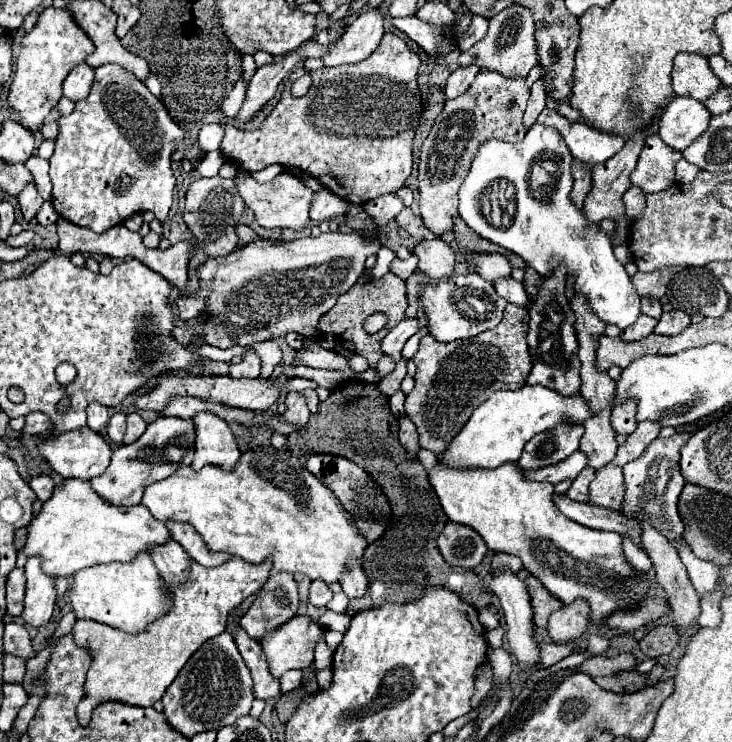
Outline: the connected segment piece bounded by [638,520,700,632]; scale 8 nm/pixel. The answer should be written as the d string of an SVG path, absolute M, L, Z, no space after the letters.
M638 520L638 522L642 524L642 544L644 544L644 548L646 548L650 560L652 560L652 564L654 564L656 580L658 580L658 584L666 590L666 596L670 596L670 608L672 608L674 624L676 624L680 630L684 630L684 628L688 628L690 632L698 630L700 598L698 598L698 594L696 594L696 590L694 590L688 574L686 574L684 564L682 564L680 558L678 558L676 548L674 548L674 546L670 544L670 540L668 540L662 532L658 532L654 526L650 526L650 524L644 522L644 520Z

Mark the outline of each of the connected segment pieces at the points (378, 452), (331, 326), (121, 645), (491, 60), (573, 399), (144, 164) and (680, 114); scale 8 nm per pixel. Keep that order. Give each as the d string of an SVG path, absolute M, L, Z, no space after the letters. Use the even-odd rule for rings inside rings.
M346 382L344 386L334 388L328 400L318 404L318 412L310 416L308 424L288 436L288 450L294 454L298 450L298 454L330 452L344 456L362 466L390 500L390 524L386 532L364 552L364 570L368 574L370 584L378 584L378 592L374 590L376 586L370 586L366 598L352 600L348 604L350 610L362 610L386 602L410 602L420 594L424 586L446 586L458 592L462 600L476 608L480 606L480 600L482 608L490 604L492 594L488 592L484 580L480 588L480 578L472 570L456 568L442 560L442 554L436 546L436 538L448 518L442 512L438 496L434 494L428 482L422 462L418 458L412 460L402 448L398 440L398 418L390 412L388 396L376 384Z
M364 272L360 276L360 280L354 284L354 288L350 288L350 292L342 294L338 298L336 306L322 316L322 320L318 322L318 328L316 328L316 336L324 338L326 334L334 334L336 340L342 342L342 344L344 342L352 342L354 344L354 352L362 354L370 362L370 368L376 368L376 362L382 356L380 342L390 332L390 328L394 328L404 318L406 306L408 306L408 300L406 300L406 284L404 284L404 280L400 280L392 272L384 274L382 278L374 278L370 272ZM376 312L386 314L388 316L388 324L380 332L376 332L376 334L368 334L364 330L364 320L368 316L376 314Z
M230 558L222 566L204 568L190 560L190 576L178 586L168 586L172 594L172 608L158 620L146 626L140 634L128 634L118 628L110 628L102 622L76 620L72 636L76 644L86 646L92 656L92 668L84 684L84 698L78 704L78 722L88 724L94 706L104 700L118 700L132 706L156 704L166 688L174 682L176 674L188 662L188 658L210 638L226 630L226 618L232 608L242 604L250 594L258 592L272 570L270 560L262 564L248 564L242 558Z
M512 4L504 8L500 14L490 18L488 34L476 42L470 50L462 52L458 58L458 64L476 64L484 70L496 70L510 78L520 78L530 72L532 66L538 64L538 44L534 42L536 24L530 14L530 8L522 8L520 4Z
M524 384L514 392L498 390L472 412L466 426L438 460L452 464L454 468L498 468L504 462L516 462L524 444L536 434L554 430L562 424L584 424L590 416L594 416L594 410L580 392L562 396L552 388L530 384Z
M118 64L96 68L88 98L76 102L72 114L60 116L58 128L56 148L50 158L50 180L54 184L52 204L60 216L94 232L106 232L114 224L122 224L130 214L142 214L146 210L154 212L160 222L168 218L176 188L170 156L182 144L184 132L170 118L166 106L134 74Z
M676 96L660 118L660 138L674 150L684 152L710 124L710 110L688 96Z

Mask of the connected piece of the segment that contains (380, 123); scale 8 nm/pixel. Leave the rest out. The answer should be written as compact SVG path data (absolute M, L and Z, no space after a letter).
M386 32L380 46L358 64L342 64L336 68L322 68L312 74L312 86L306 96L292 96L292 82L304 76L304 68L294 68L288 76L282 96L274 110L264 118L258 128L238 128L232 122L222 122L224 140L220 152L242 172L258 172L270 164L296 166L318 178L328 190L346 202L368 202L376 196L396 192L404 186L412 172L412 142L424 112L422 92L418 88L420 56L410 50L404 40L392 32Z

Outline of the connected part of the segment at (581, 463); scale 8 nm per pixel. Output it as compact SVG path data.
M576 450L574 454L570 454L566 460L548 466L548 468L540 468L536 472L524 470L526 478L530 480L538 480L538 482L550 482L550 484L558 484L562 480L574 480L584 468L588 466L588 456L582 450Z

